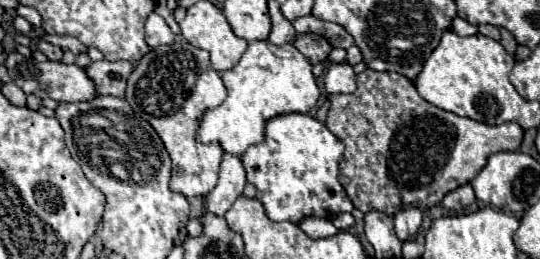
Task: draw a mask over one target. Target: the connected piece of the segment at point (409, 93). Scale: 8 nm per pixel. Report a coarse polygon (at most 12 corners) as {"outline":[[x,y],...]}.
{"outline":[[366,69],[330,95],[360,211],[432,207],[524,129]]}

